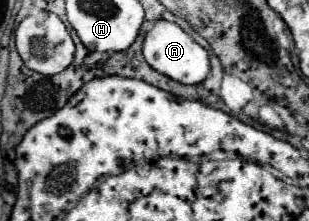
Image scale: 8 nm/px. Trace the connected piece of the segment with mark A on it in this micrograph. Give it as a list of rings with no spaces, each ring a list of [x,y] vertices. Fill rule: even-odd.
[[[157,20],[153,22],[151,30],[147,30],[143,40],[143,56],[151,68],[155,68],[159,74],[181,82],[181,84],[199,84],[209,74],[209,56],[203,46],[199,46],[185,30],[181,30],[175,22]]]

